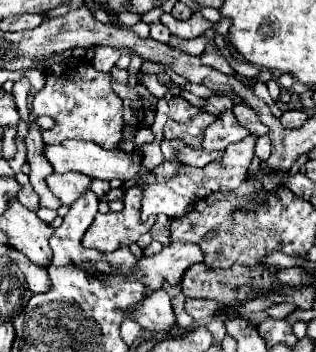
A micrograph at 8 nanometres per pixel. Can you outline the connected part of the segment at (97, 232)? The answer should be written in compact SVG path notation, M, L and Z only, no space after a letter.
M129 188L125 194L125 208L121 212L97 214L81 244L85 244L85 248L97 248L99 252L113 252L121 246L137 242L137 238L153 226L153 222L141 222L139 214L141 188Z

